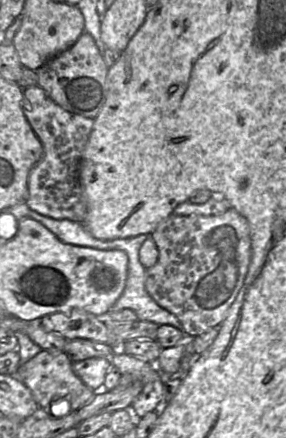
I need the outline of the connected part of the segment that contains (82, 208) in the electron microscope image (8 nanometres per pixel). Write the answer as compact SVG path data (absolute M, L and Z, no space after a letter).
M38 84L23 89L23 110L43 145L43 156L29 174L27 206L44 216L82 223L87 207L80 183L80 161L94 119L64 109Z

